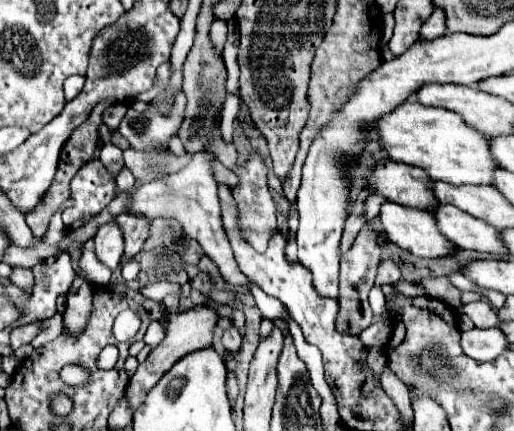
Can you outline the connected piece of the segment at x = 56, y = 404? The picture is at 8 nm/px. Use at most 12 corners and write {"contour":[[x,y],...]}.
{"contour":[[65,393],[51,397],[51,411],[55,415],[69,415],[73,399]]}

